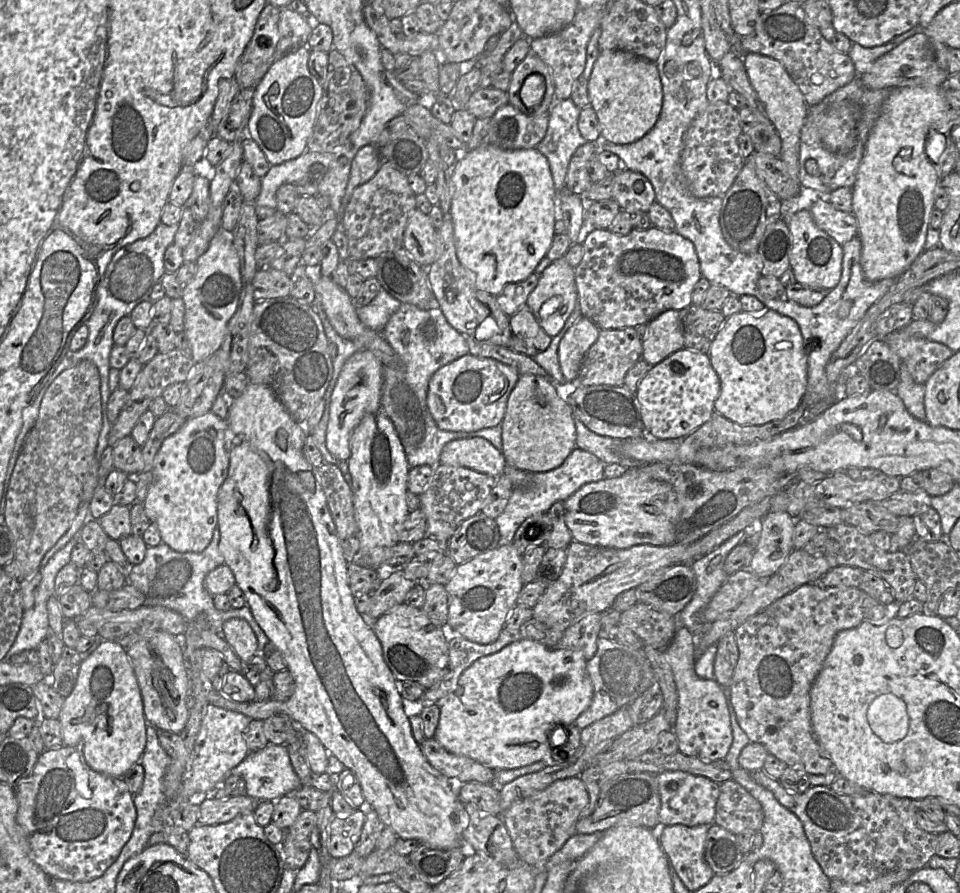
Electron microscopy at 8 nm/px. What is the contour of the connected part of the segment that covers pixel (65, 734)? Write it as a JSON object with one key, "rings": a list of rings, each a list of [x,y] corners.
{"rings":[[[104,640],[90,655],[83,658],[75,686],[71,694],[64,699],[58,719],[64,746],[80,747],[86,763],[94,771],[123,778],[126,772],[140,761],[146,746],[148,723],[144,716],[142,695],[134,669],[122,646]]]}

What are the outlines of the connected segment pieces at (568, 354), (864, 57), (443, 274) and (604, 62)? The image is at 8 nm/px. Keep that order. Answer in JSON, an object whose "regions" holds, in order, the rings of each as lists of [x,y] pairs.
{"regions":[[[[582,316],[562,338],[558,355],[562,373],[569,384],[576,384],[582,362],[597,341],[600,333],[598,326],[589,318]]],[[[918,24],[911,28],[910,30],[898,36],[895,36],[888,43],[871,48],[863,47],[858,43],[852,43],[850,50],[847,54],[849,55],[854,64],[856,77],[868,71],[874,61],[876,61],[879,57],[891,51],[893,48],[901,44],[907,38],[920,32],[923,33],[924,28],[926,27],[921,27]]],[[[451,213],[449,214],[444,214],[444,222],[442,226],[437,230],[437,254],[436,254],[436,259],[435,261],[429,266],[429,267],[424,267],[429,269],[428,273],[428,283],[430,285],[430,288],[432,289],[439,306],[446,317],[447,321],[449,324],[455,328],[457,331],[460,333],[464,334],[465,336],[472,336],[476,340],[478,340],[480,343],[487,343],[487,344],[494,344],[494,345],[499,345],[499,346],[504,346],[504,347],[510,347],[512,348],[512,336],[514,335],[512,333],[511,327],[510,327],[510,317],[508,317],[503,310],[500,308],[500,306],[497,303],[496,296],[491,295],[485,291],[482,291],[476,287],[475,284],[475,276],[473,273],[471,273],[468,269],[466,269],[459,261],[458,256],[457,256],[457,251],[456,251],[456,244],[455,244],[455,238],[454,238],[454,228],[453,228],[453,222],[451,218]]],[[[622,49],[600,51],[588,79],[588,94],[591,107],[597,114],[601,136],[614,144],[631,144],[643,138],[657,122],[663,103],[656,63]]]]}

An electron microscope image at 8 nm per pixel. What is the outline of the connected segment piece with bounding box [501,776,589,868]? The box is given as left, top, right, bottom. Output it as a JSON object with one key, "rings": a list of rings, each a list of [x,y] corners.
{"rings":[[[579,776],[557,780],[541,791],[517,799],[501,814],[520,859],[536,868],[545,863],[575,834],[575,825],[589,800]]]}

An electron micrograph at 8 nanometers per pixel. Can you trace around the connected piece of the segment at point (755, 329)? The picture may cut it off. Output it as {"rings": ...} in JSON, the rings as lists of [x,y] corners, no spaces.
{"rings":[[[770,309],[761,313],[740,311],[725,319],[708,355],[721,384],[714,411],[726,419],[739,425],[761,426],[782,420],[801,404],[807,389],[808,356],[800,328],[793,319]]]}

